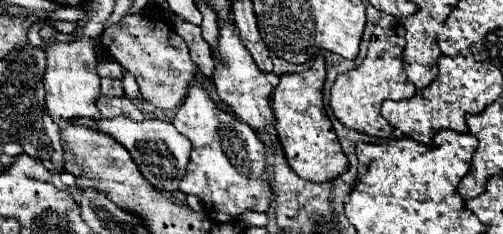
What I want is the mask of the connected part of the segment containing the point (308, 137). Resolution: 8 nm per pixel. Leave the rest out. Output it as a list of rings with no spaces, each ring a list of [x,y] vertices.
[[[317,57],[313,67],[303,75],[291,73],[281,77],[281,83],[277,85],[271,97],[271,107],[277,119],[275,129],[281,147],[285,151],[287,163],[301,179],[313,183],[333,181],[349,167],[349,161],[341,151],[333,125],[323,112],[323,83],[325,83],[325,59]]]

